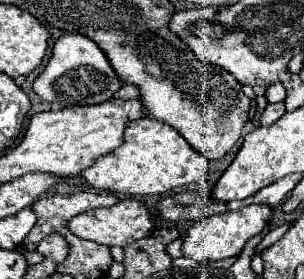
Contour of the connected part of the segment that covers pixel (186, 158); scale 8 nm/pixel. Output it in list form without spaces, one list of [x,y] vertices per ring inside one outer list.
[[[143,118],[131,122],[125,130],[123,146],[115,152],[109,152],[107,156],[101,156],[97,164],[83,172],[83,178],[97,190],[145,196],[163,194],[167,190],[199,182],[203,176],[207,176],[207,170],[209,161],[195,152],[175,128],[153,118]]]

